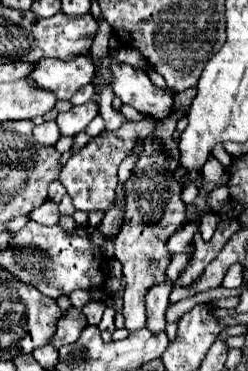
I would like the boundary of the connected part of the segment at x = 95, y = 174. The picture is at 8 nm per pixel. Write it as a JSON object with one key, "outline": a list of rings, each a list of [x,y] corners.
{"outline":[[[126,120],[118,130],[104,130],[102,134],[94,136],[78,154],[72,154],[72,158],[64,164],[62,172],[60,172],[60,182],[66,188],[66,192],[70,194],[74,206],[78,210],[84,212],[92,212],[92,210],[108,210],[114,202],[112,196],[116,192],[116,182],[118,182],[118,166],[124,158],[128,158],[130,154],[134,154],[134,146],[138,140],[148,138],[156,128],[156,122],[150,120]]]}

